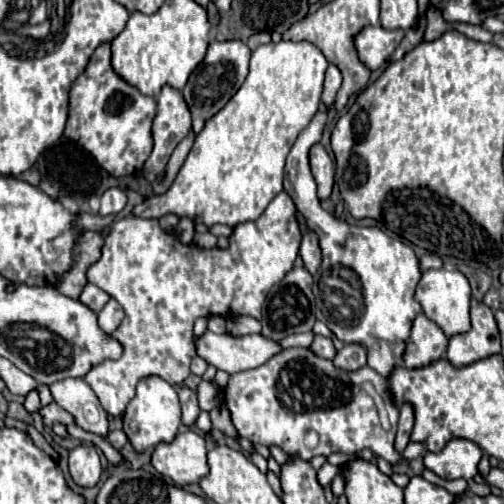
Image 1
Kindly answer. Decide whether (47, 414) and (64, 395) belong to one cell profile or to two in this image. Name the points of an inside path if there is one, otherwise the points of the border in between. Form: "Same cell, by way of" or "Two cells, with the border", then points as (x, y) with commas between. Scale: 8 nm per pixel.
Two cells, with the border (53, 401), (72, 414), (75, 418), (75, 423)

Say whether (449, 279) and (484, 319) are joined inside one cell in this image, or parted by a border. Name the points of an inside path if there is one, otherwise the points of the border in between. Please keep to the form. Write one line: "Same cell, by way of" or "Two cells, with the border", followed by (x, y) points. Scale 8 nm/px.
Two cells, with the border (449, 339), (456, 334), (463, 334), (470, 330), (469, 311), (473, 301)

